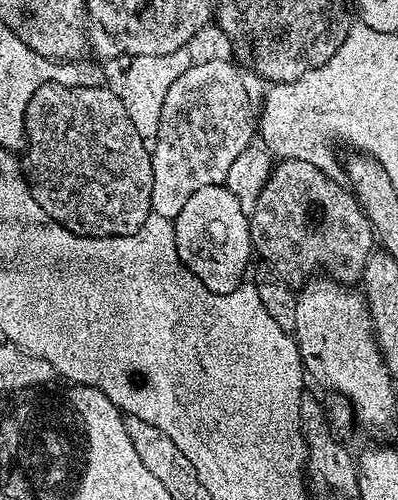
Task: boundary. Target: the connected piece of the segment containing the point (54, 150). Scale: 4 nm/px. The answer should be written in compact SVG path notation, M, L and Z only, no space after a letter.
M57 83L41 85L33 97L29 97L29 105L25 109L25 150L21 155L23 178L27 180L31 196L49 213L53 221L57 221L65 229L69 229L74 235L84 235L86 239L108 239L109 237L125 237L137 233L141 225L145 225L147 218L153 213L151 202L153 201L153 165L151 164L151 152L149 145L141 139L133 121L129 119L128 110L122 104L122 97L118 90L110 91L107 85L98 87L66 87Z

